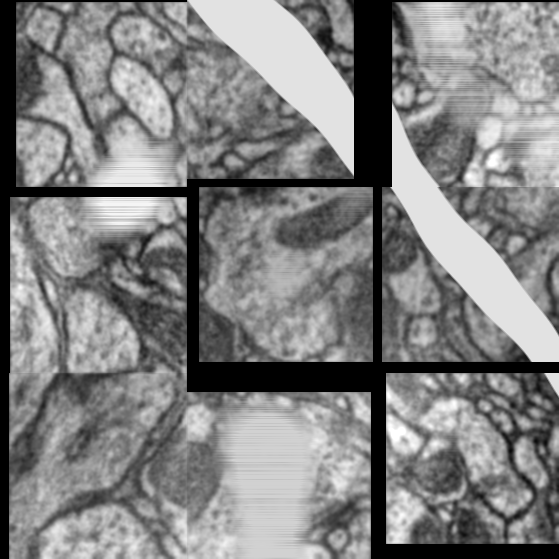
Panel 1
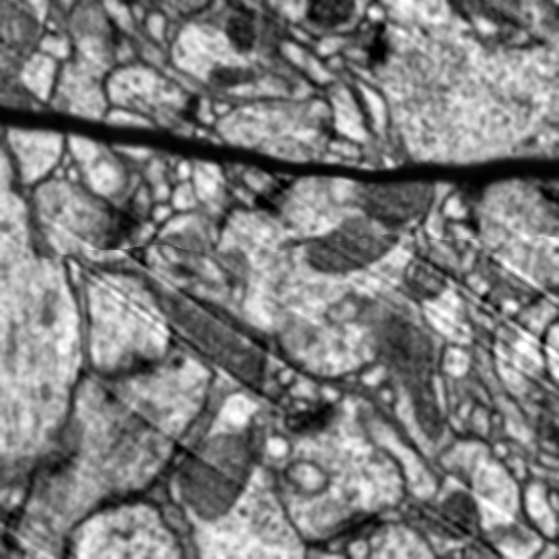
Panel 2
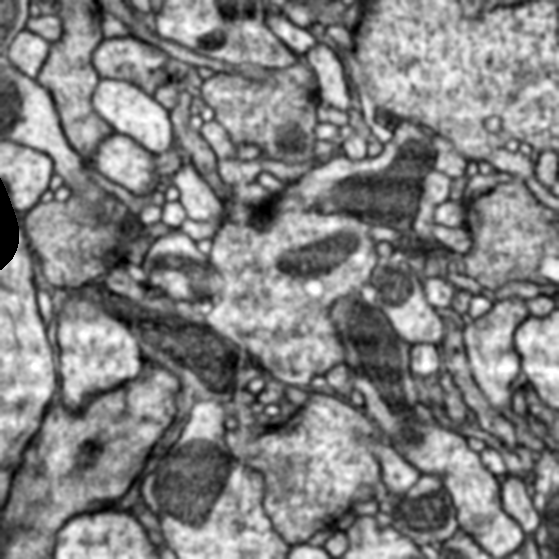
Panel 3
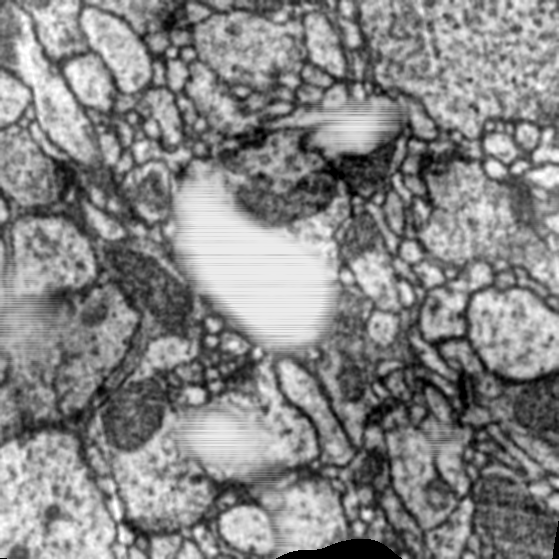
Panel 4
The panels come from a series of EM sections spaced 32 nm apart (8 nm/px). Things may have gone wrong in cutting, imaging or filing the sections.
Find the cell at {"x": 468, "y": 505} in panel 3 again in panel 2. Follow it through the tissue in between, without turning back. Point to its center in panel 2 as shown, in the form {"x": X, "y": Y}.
{"x": 497, "y": 496}

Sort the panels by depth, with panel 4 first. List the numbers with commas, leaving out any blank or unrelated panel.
4, 2, 1, 3

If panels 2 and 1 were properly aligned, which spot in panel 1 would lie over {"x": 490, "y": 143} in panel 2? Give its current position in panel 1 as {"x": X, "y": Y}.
{"x": 536, "y": 36}

